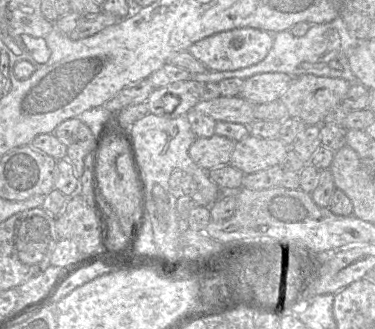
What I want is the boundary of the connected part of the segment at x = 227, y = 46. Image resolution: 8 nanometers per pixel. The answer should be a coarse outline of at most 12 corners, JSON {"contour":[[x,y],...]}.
{"contour":[[251,27],[206,37],[189,47],[212,71],[261,62],[274,34]]}

